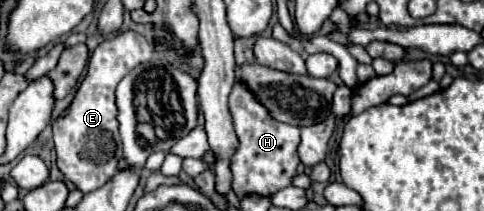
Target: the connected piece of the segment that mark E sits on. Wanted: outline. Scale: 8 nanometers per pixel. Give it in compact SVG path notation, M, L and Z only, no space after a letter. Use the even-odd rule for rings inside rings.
M125 31L115 39L103 41L89 59L87 75L67 107L67 115L53 121L57 165L63 171L65 181L75 183L75 187L83 193L101 187L113 177L113 171L117 171L123 151L119 143L119 109L115 103L115 87L131 69L143 61L149 61L151 57L153 47L135 31Z

